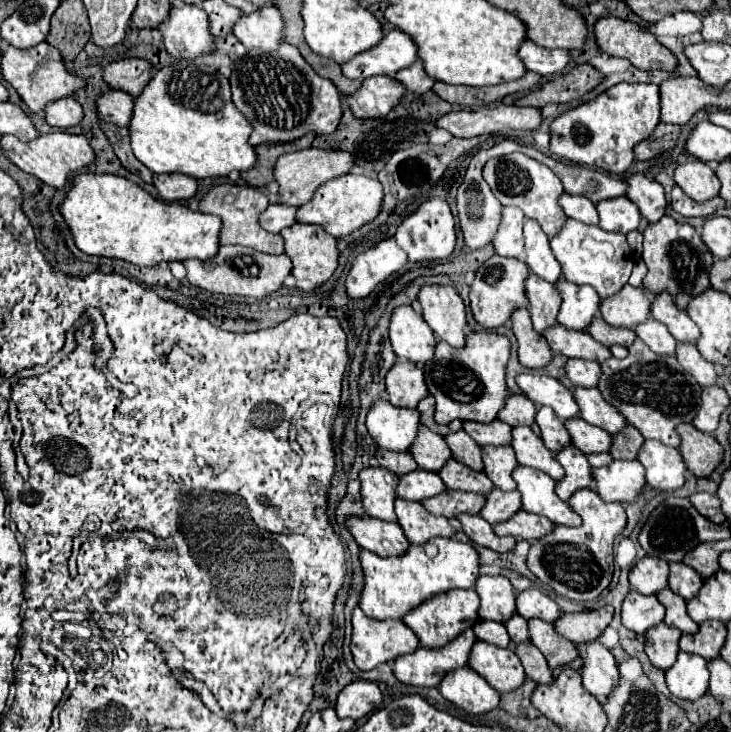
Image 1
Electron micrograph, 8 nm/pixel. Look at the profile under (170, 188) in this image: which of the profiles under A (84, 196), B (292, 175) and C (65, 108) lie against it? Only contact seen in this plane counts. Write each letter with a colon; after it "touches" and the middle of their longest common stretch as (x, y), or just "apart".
A: touches (167, 201)
B: apart
C: apart

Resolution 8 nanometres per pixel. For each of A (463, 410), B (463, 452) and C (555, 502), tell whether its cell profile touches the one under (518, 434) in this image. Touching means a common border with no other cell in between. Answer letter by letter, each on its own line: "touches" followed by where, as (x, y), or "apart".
A: apart
B: apart
C: touches (539, 470)

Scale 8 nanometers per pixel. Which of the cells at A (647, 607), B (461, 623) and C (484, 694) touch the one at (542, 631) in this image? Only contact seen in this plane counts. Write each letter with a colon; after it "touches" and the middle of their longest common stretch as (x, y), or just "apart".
A: apart
B: apart
C: apart

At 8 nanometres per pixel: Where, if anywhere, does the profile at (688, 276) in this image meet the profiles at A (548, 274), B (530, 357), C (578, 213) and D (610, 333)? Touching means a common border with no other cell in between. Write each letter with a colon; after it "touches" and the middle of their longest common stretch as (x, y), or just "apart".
A: apart
B: apart
C: apart
D: apart

